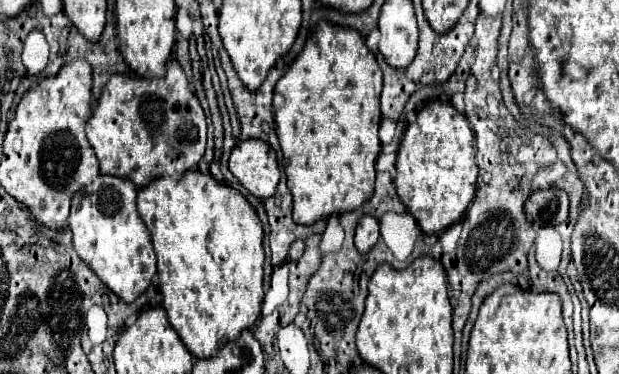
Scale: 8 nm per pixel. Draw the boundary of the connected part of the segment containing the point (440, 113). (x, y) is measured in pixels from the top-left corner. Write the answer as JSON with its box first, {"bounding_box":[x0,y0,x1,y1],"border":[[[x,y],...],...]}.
{"bounding_box":[396,103,478,235],"border":[[[430,103],[426,107],[422,107],[416,113],[416,121],[408,125],[408,129],[404,131],[400,149],[398,149],[398,159],[396,159],[396,193],[400,197],[400,201],[404,203],[406,211],[416,219],[420,231],[424,235],[440,235],[442,231],[446,231],[450,225],[458,223],[470,201],[474,199],[476,193],[476,177],[478,177],[478,167],[474,161],[476,155],[476,143],[474,143],[474,131],[470,129],[470,123],[466,121],[466,117],[462,113],[458,113],[454,109],[454,105],[450,103]]]}

